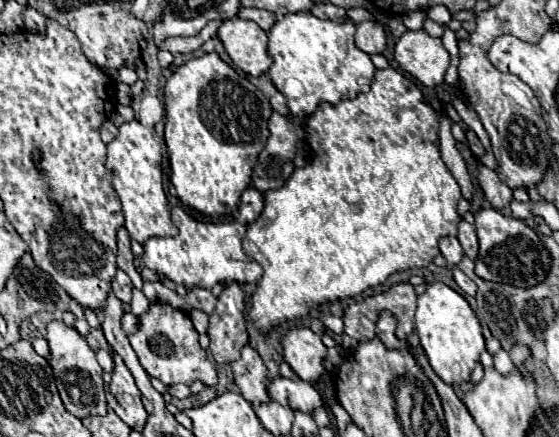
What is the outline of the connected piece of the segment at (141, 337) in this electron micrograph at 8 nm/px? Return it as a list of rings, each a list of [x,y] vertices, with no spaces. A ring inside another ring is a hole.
[[[151,303],[149,311],[139,317],[139,329],[135,335],[129,337],[129,341],[137,353],[141,367],[165,385],[191,385],[193,381],[201,381],[207,387],[217,385],[217,369],[207,359],[207,353],[201,349],[199,333],[195,331],[189,315],[185,315],[183,311],[173,309],[171,305]]]

